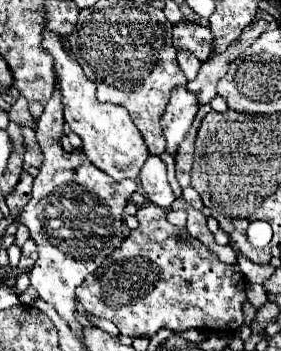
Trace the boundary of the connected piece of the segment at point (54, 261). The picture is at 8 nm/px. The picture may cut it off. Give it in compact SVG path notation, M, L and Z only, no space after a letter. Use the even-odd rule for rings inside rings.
M58 92L52 94L38 118L36 142L44 154L44 162L40 166L40 174L34 178L32 198L20 214L20 222L30 228L30 236L36 240L40 252L38 262L30 270L32 286L46 302L54 304L56 312L74 332L80 334L82 326L74 318L74 288L122 244L122 210L130 202L138 184L136 180L110 180L110 176L94 168L80 150L66 152L62 148L54 148L50 152L50 126L44 124L44 120L50 120L50 112L62 112ZM50 166L56 178L50 178Z

